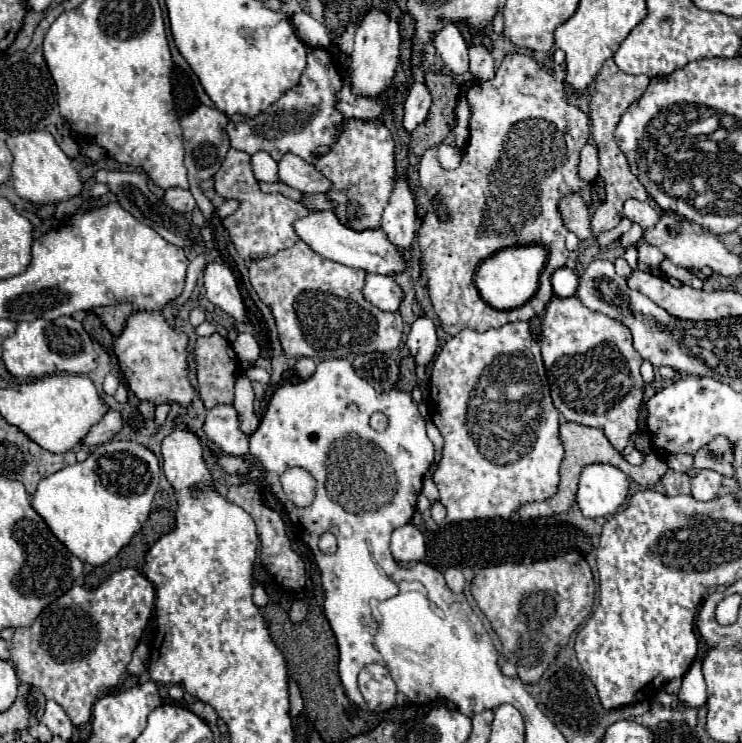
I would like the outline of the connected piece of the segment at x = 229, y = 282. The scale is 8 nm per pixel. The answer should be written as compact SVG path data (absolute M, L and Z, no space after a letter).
M209 262L203 270L203 284L209 302L231 314L237 322L247 322L247 312L233 272L223 262Z

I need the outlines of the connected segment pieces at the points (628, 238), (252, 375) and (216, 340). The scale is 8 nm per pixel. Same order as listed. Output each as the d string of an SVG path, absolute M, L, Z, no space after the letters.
M633 224L631 230L625 232L625 234L619 238L619 246L621 246L623 250L627 250L627 248L635 246L635 244L641 240L641 236L643 236L643 228L639 228L639 224Z
M251 366L251 368L247 368L245 370L245 374L247 374L247 378L253 382L261 382L261 384L269 384L269 374L263 370L263 368L257 368L257 366Z
M221 334L197 338L195 348L199 394L207 408L233 404L233 390L241 364L231 342Z

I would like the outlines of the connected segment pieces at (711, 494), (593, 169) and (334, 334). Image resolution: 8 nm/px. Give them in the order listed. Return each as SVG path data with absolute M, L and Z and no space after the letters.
M701 470L697 476L691 478L691 496L701 502L715 500L719 494L721 482L723 482L721 474L711 470Z
M587 142L581 150L581 162L579 162L579 178L585 182L595 180L599 168L599 158L597 158L597 148L593 142Z
M301 240L297 244L293 244L291 248L287 250L281 250L277 252L275 256L265 256L265 258L259 258L259 260L251 260L249 262L249 282L251 286L255 288L257 296L261 298L263 304L267 304L271 308L271 314L275 318L275 326L277 326L277 334L279 334L279 342L283 346L283 352L287 358L313 358L313 360L327 360L327 358L345 358L345 356L351 356L351 354L367 354L367 352L391 352L399 346L401 342L401 334L403 334L403 320L397 312L383 312L371 304L367 304L367 300L363 300L363 294L361 294L361 288L363 288L363 280L365 280L365 272L359 270L359 268L349 268L349 266L343 266L339 262L331 262L319 254L315 254L307 244L303 244Z

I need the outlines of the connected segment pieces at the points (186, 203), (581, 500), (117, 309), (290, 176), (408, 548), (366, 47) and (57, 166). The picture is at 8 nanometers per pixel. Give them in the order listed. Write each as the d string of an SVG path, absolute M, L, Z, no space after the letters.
M169 188L165 190L163 200L175 210L175 212L193 212L195 210L195 200L189 190L183 188Z
M589 464L581 470L575 504L585 518L613 514L629 494L629 478L615 466Z
M119 302L119 304L113 304L113 306L99 306L93 310L93 314L97 314L103 324L109 328L109 332L113 336L119 336L123 324L125 324L125 318L133 312L133 306L129 302Z
M285 154L279 160L279 182L299 192L327 192L327 188L331 188L331 182L323 180L323 176L315 172L313 164L307 164L293 154Z
M413 524L397 528L391 536L391 554L397 562L419 562L425 558L425 550L425 538Z
M371 8L365 12L359 20L357 32L355 32L355 48L353 48L353 72L351 72L351 90L357 96L377 96L385 90L385 86L393 80L395 68L399 64L399 46L401 46L401 34L399 24L383 10Z
M23 132L19 136L11 136L7 146L13 154L13 188L15 192L31 202L33 206L59 204L71 200L81 194L83 180L79 172L73 168L71 160L61 152L55 138L49 132Z

